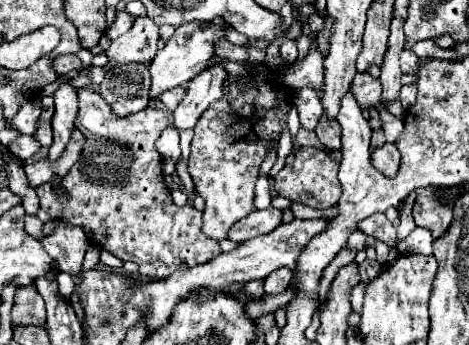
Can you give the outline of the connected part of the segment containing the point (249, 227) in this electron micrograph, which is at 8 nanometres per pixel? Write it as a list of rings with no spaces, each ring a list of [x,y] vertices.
[[[275,207],[263,209],[263,211],[253,211],[249,217],[237,221],[229,229],[229,241],[245,241],[263,233],[271,233],[277,225],[281,225],[281,211]]]

